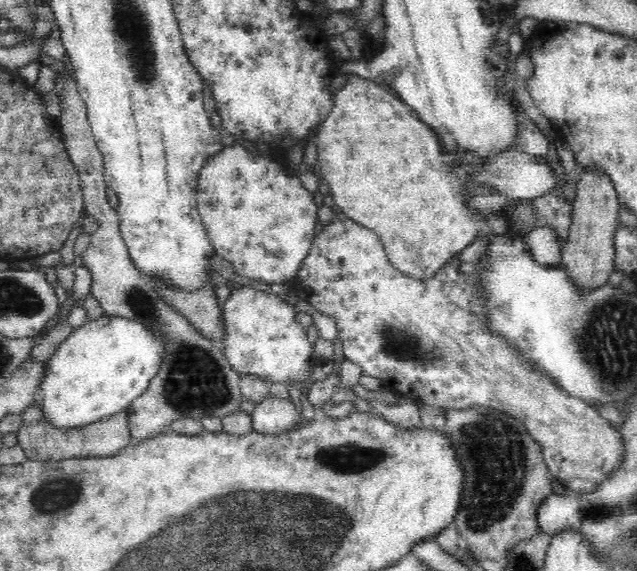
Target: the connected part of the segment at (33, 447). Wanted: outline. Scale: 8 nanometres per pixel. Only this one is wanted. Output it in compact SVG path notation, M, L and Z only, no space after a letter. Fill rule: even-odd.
M36 404L28 407L20 416L22 423L17 432L17 439L30 460L57 463L68 459L108 458L126 448L131 438L125 411L77 429L56 429L44 423L42 411Z

